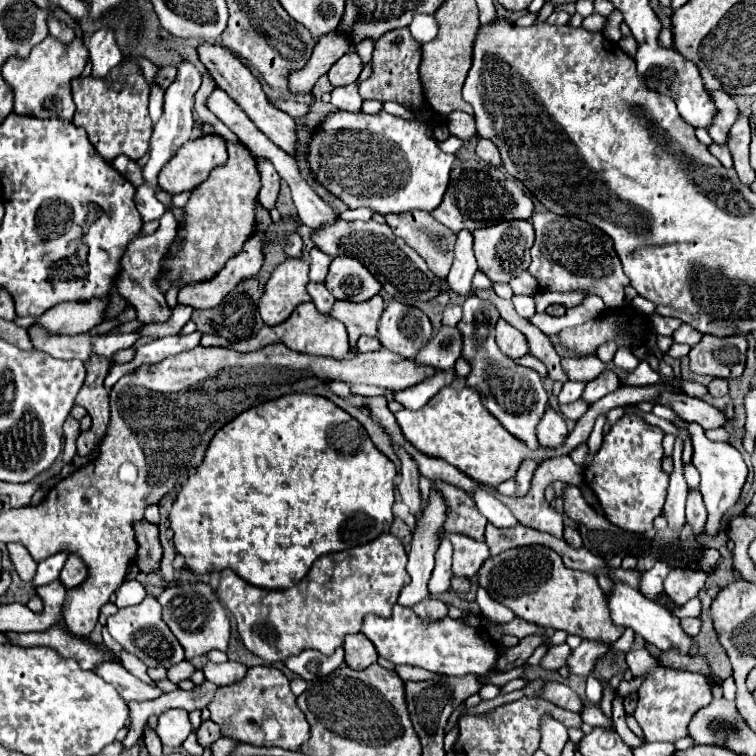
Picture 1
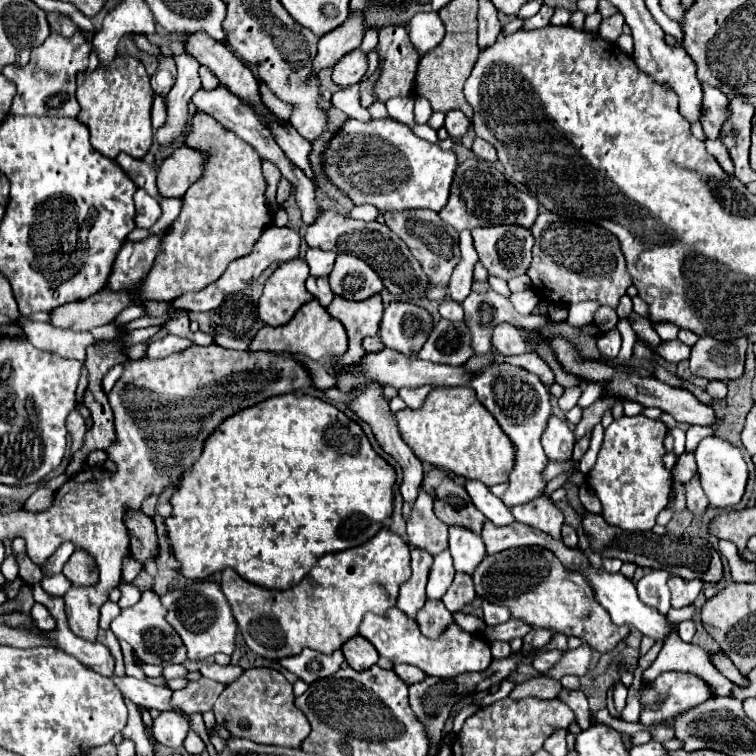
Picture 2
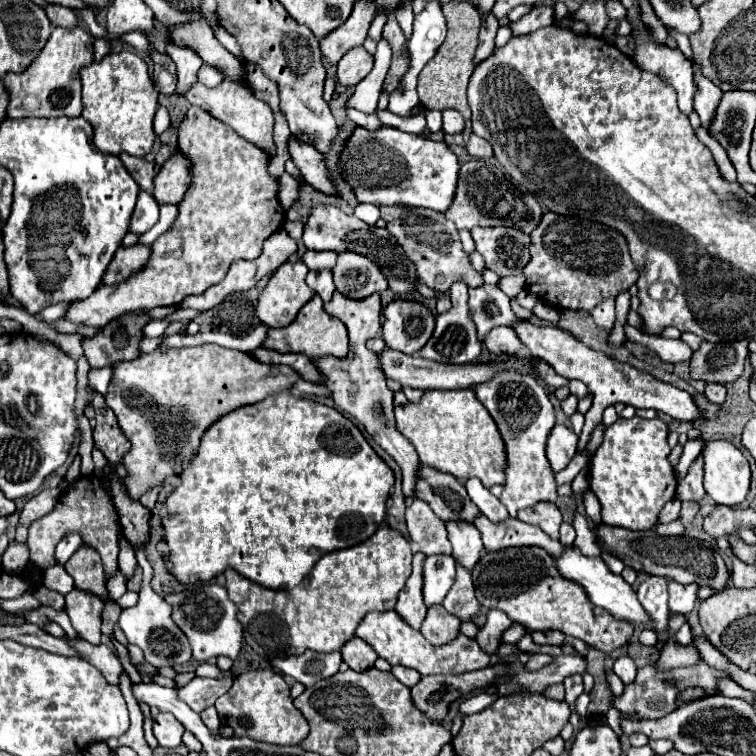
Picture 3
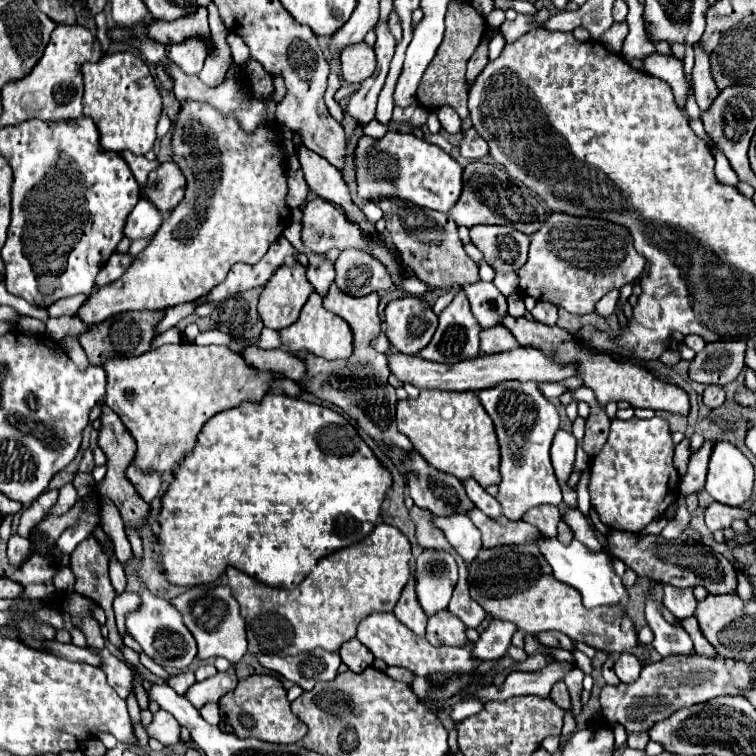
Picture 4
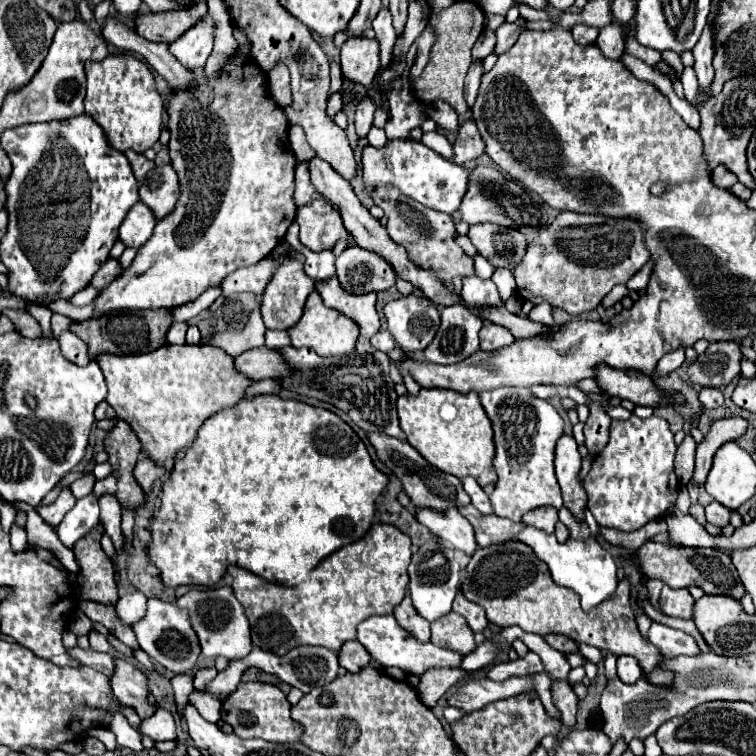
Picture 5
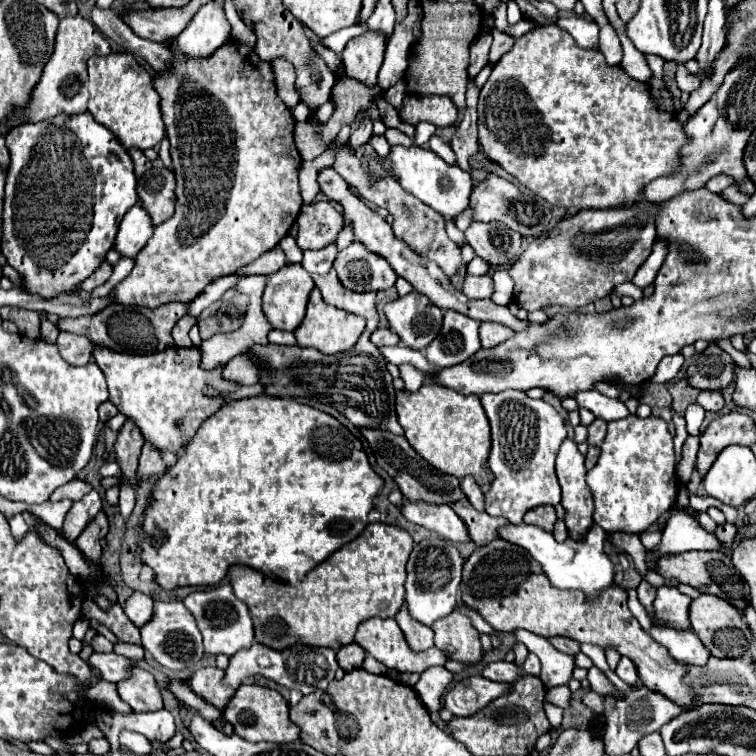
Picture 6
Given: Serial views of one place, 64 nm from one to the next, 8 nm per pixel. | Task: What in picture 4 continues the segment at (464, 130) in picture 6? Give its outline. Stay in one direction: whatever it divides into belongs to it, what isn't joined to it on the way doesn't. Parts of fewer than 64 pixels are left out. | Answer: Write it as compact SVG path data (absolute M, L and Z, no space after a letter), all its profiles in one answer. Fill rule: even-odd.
M482 42L482 44L476 48L474 56L468 60L468 70L466 70L468 90L472 88L472 84L474 84L476 76L484 70L484 66L486 66L486 64L488 64L488 42ZM474 128L466 130L462 140L460 140L460 154L468 160L480 160L484 156L488 156L488 144L482 136L478 136L478 132Z

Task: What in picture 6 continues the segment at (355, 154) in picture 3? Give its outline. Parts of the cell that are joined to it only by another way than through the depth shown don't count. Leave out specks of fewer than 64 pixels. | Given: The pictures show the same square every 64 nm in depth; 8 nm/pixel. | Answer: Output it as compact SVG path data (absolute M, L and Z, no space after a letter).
M394 146L390 152L390 160L382 160L382 162L372 160L368 172L374 176L392 174L406 192L414 194L416 198L420 198L424 204L428 204L436 212L450 216L450 218L456 218L460 212L468 208L468 200L472 194L472 180L468 172L464 172L460 166L446 164L438 154L430 150L422 150L418 146L412 146L412 148Z

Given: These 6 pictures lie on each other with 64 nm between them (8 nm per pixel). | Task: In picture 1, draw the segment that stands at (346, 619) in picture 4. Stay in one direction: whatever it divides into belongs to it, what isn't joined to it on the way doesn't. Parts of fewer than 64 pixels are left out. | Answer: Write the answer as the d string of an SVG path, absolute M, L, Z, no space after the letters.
M382 534L374 542L322 556L308 576L288 590L264 590L248 584L232 570L222 570L216 592L236 618L242 642L252 654L268 662L280 662L306 648L332 654L342 646L346 634L360 632L366 614L390 616L400 588L410 580L406 562L404 544L392 534Z

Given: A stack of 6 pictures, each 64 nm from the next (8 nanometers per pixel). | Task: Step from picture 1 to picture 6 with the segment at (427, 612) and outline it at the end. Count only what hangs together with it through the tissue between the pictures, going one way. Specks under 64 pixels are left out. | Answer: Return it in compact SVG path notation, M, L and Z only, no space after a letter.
M452 612L440 618L434 626L434 646L446 652L448 660L462 664L478 664L484 656L480 644L480 632L472 626L470 618L462 612Z

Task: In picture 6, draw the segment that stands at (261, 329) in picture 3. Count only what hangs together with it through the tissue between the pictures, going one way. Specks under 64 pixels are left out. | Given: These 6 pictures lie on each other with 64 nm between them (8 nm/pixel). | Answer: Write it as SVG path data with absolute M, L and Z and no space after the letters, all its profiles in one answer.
M273 329L268 334L269 343L280 344L280 345L296 345L296 338L293 332L284 330Z

